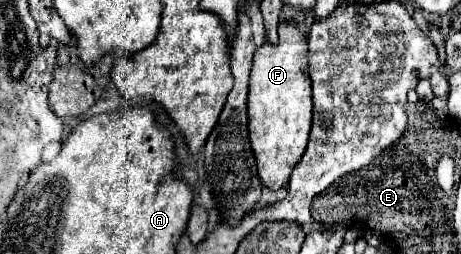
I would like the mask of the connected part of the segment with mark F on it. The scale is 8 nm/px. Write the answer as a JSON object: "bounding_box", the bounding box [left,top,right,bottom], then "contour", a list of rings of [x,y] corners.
{"bounding_box":[249,23,311,191],"contour":[[[281,23],[279,25],[279,43],[273,47],[269,43],[261,45],[257,53],[253,55],[253,67],[251,67],[251,81],[249,81],[249,139],[251,147],[257,159],[257,171],[261,177],[261,183],[269,187],[271,191],[279,191],[287,187],[291,171],[295,169],[297,161],[303,157],[309,131],[311,131],[311,79],[307,71],[307,41],[297,31],[293,23]]]}

